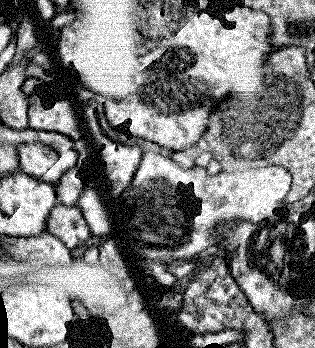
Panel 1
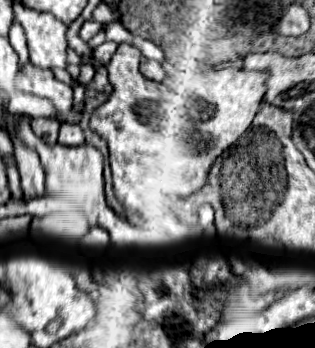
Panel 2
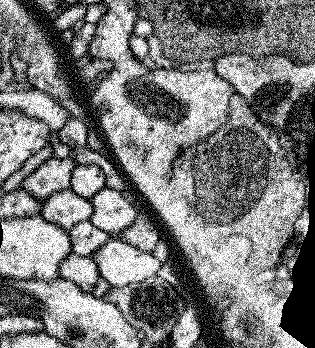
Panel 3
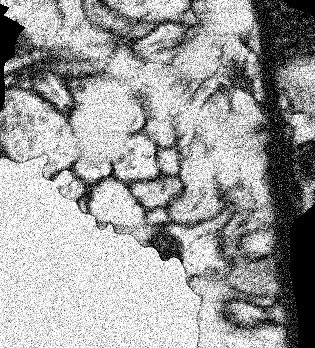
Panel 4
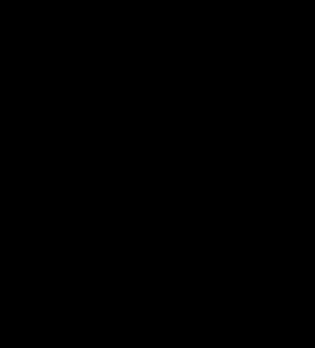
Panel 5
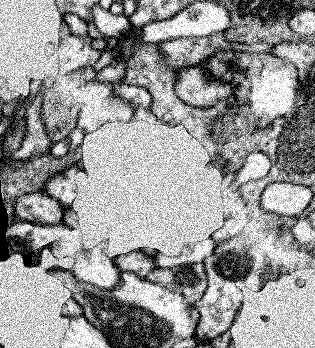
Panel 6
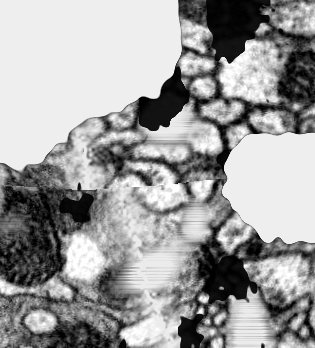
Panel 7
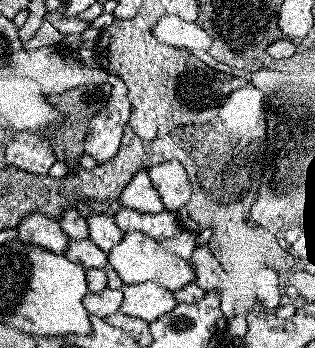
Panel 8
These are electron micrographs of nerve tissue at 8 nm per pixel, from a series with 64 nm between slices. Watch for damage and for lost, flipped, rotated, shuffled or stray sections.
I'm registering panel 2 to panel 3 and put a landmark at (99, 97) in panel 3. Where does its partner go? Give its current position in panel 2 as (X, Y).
(117, 114)

